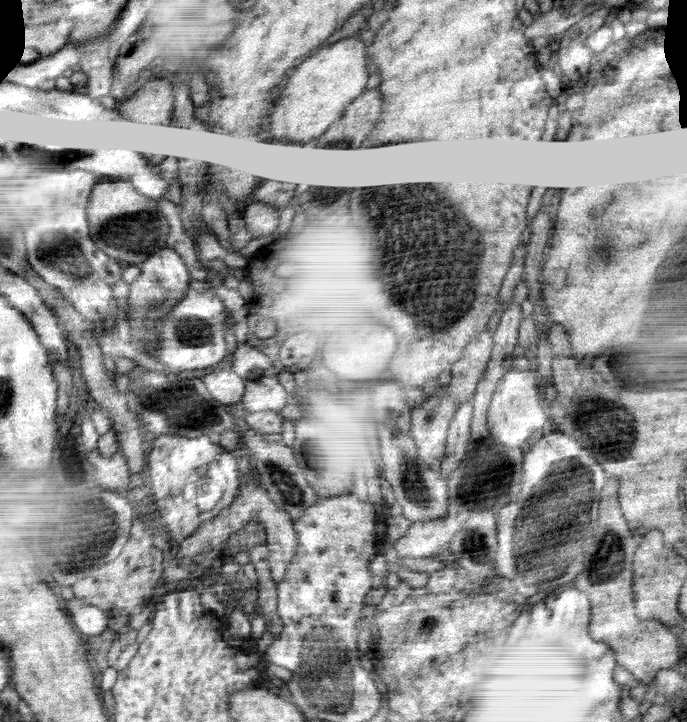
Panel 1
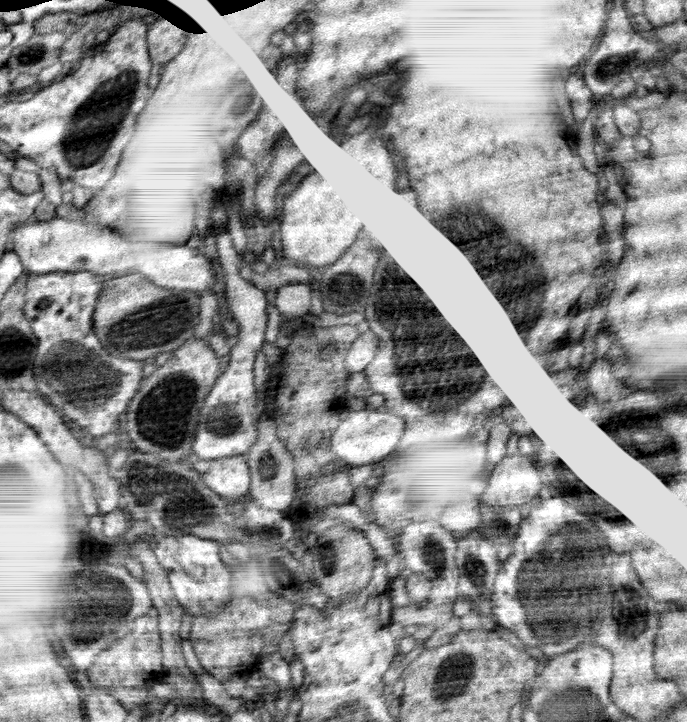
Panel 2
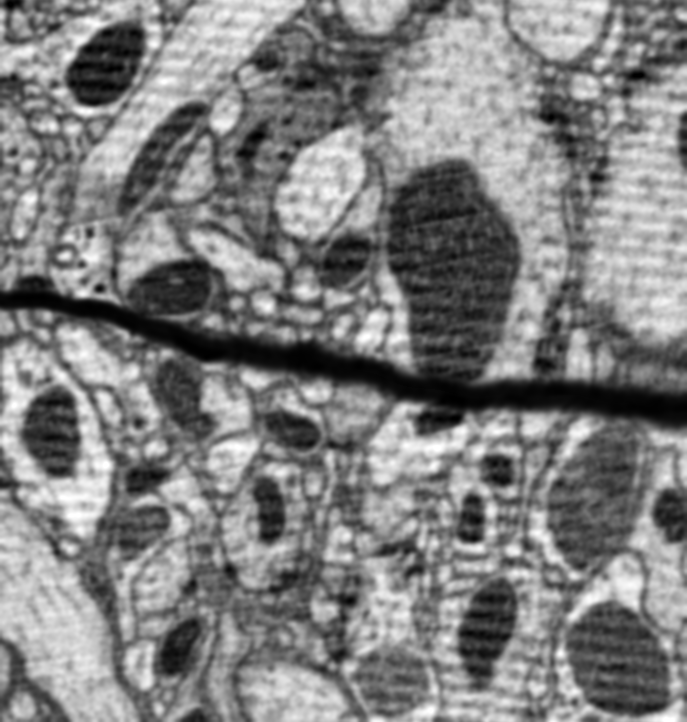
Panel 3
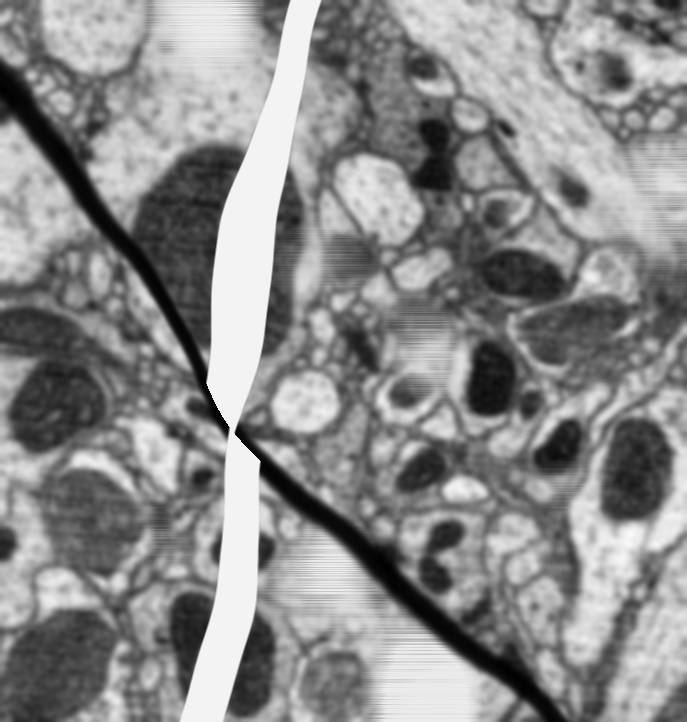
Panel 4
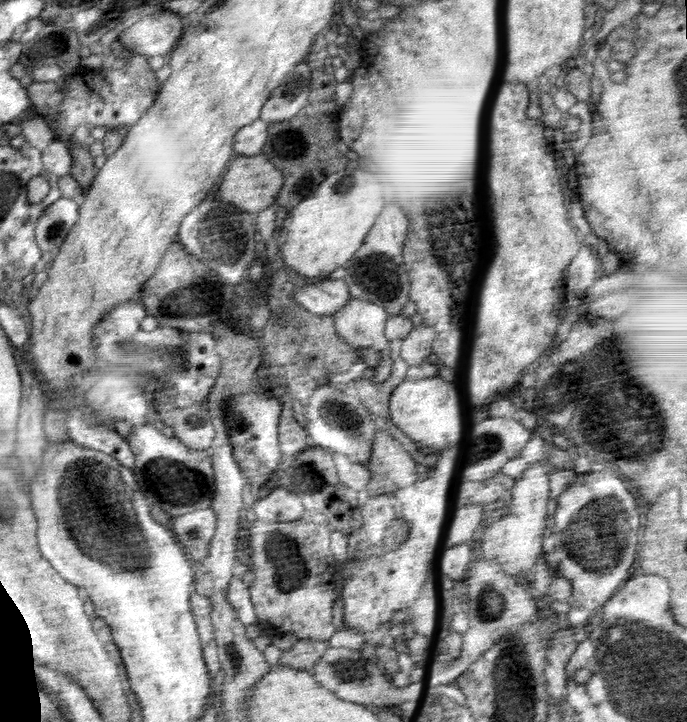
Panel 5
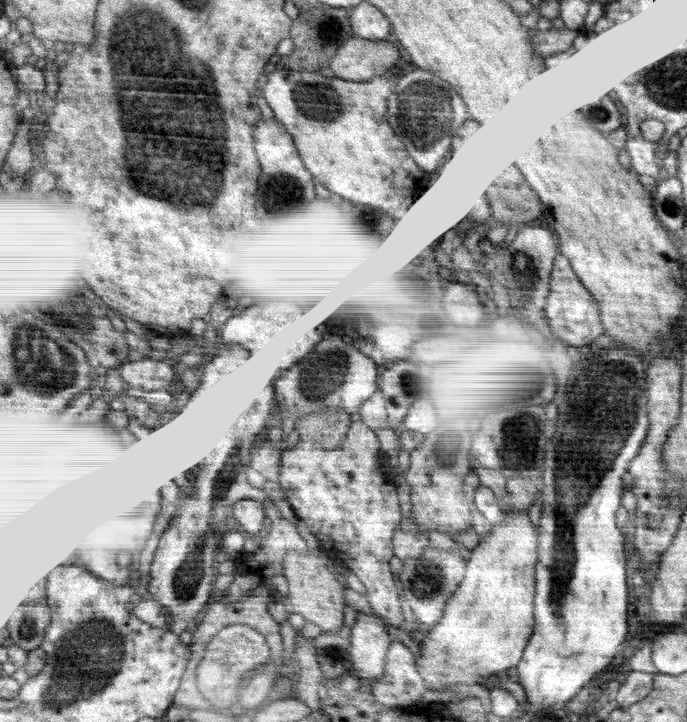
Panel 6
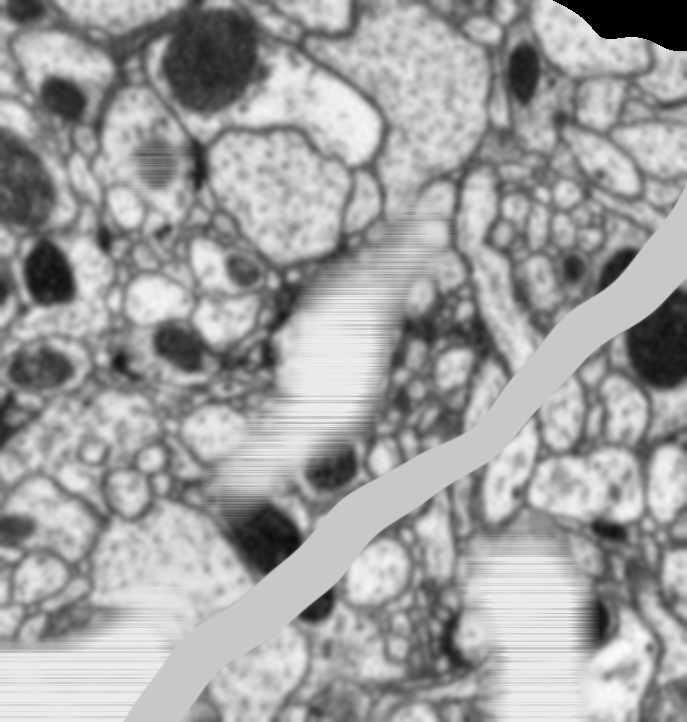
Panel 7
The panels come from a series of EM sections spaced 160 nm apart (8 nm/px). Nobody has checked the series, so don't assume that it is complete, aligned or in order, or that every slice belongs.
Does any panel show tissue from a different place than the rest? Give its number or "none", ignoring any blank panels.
7

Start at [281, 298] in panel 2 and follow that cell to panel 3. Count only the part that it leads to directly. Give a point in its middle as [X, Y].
[303, 286]

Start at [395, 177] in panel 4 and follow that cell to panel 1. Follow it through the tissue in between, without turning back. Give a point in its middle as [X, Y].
[318, 89]

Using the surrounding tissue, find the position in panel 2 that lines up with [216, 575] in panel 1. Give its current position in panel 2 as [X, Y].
[234, 674]

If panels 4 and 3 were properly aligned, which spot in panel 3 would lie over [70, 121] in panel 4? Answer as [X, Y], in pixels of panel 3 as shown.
[574, 118]

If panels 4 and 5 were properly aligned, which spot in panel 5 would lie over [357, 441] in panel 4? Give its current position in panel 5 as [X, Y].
[380, 450]

